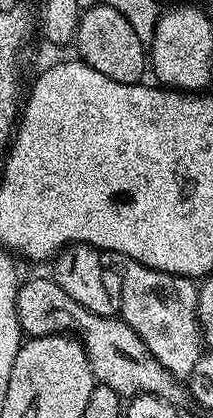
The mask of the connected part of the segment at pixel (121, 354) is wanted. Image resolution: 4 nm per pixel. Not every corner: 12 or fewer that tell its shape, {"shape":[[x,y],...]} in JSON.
{"shape":[[50,276],[18,286],[26,338],[73,334],[96,384],[180,402],[178,378],[120,316]]}

